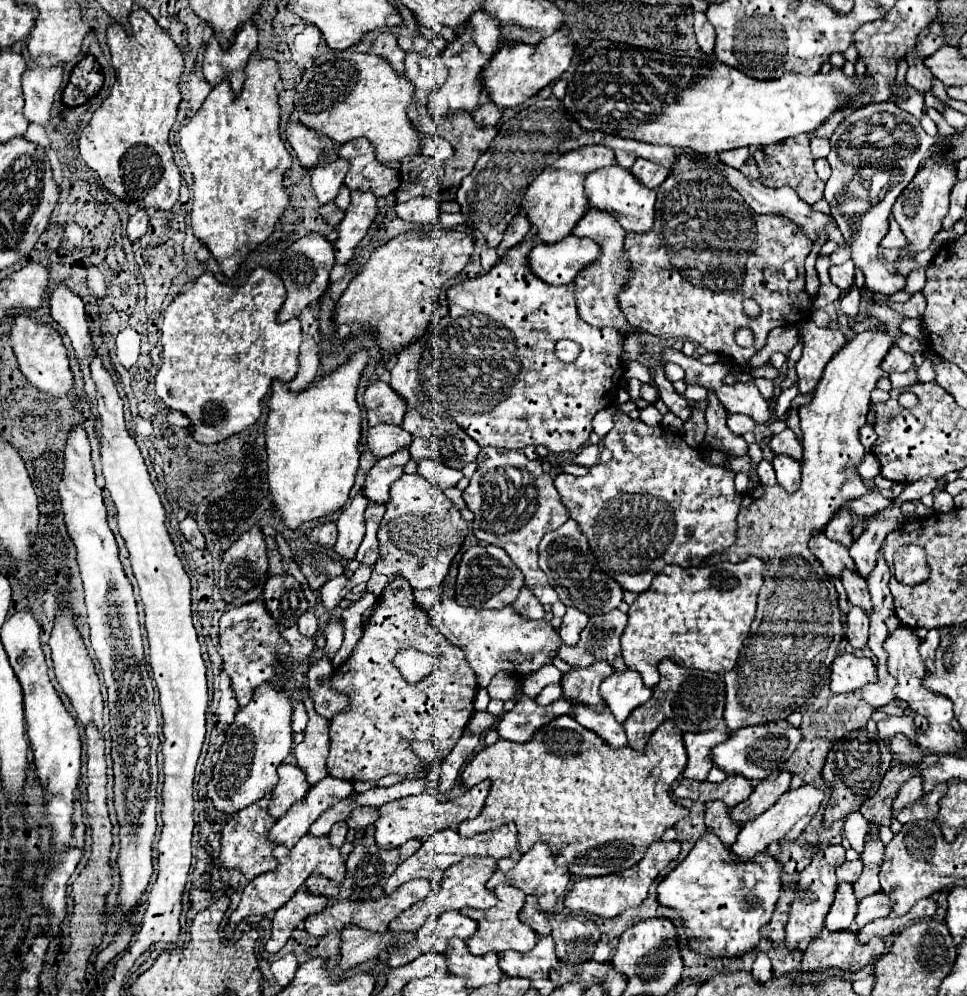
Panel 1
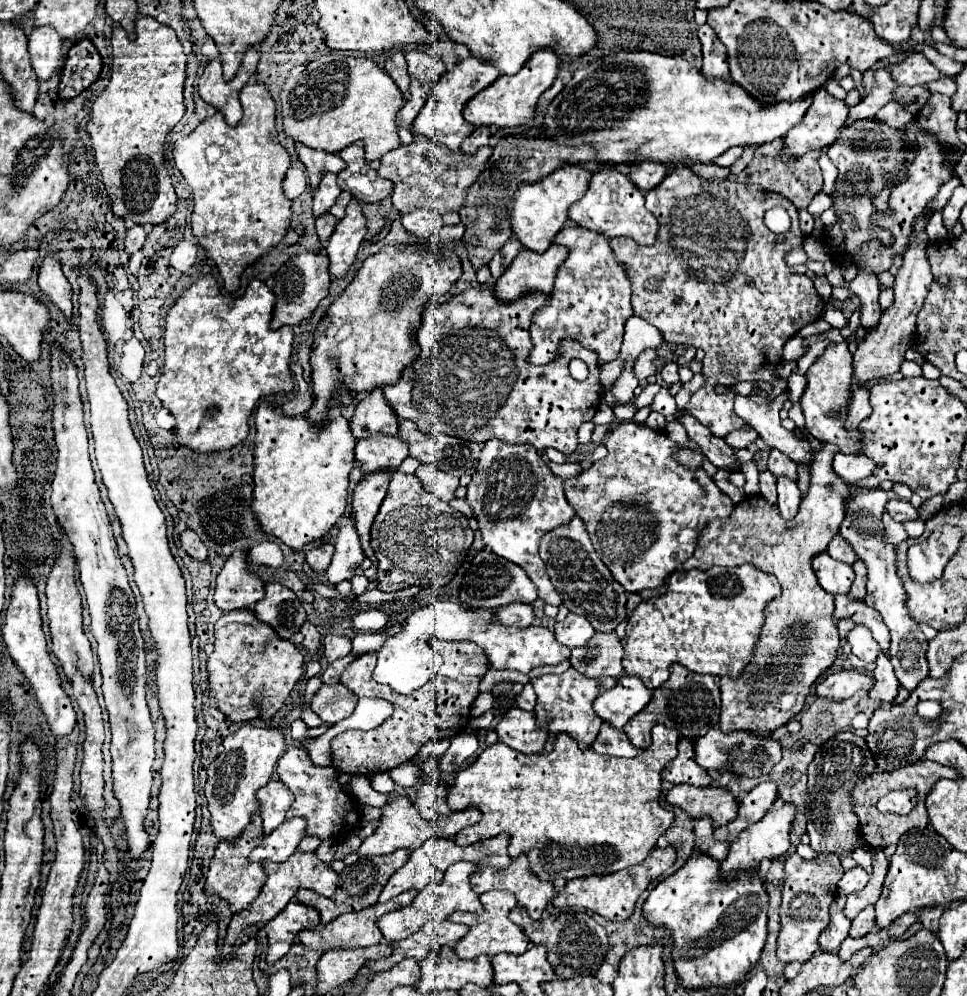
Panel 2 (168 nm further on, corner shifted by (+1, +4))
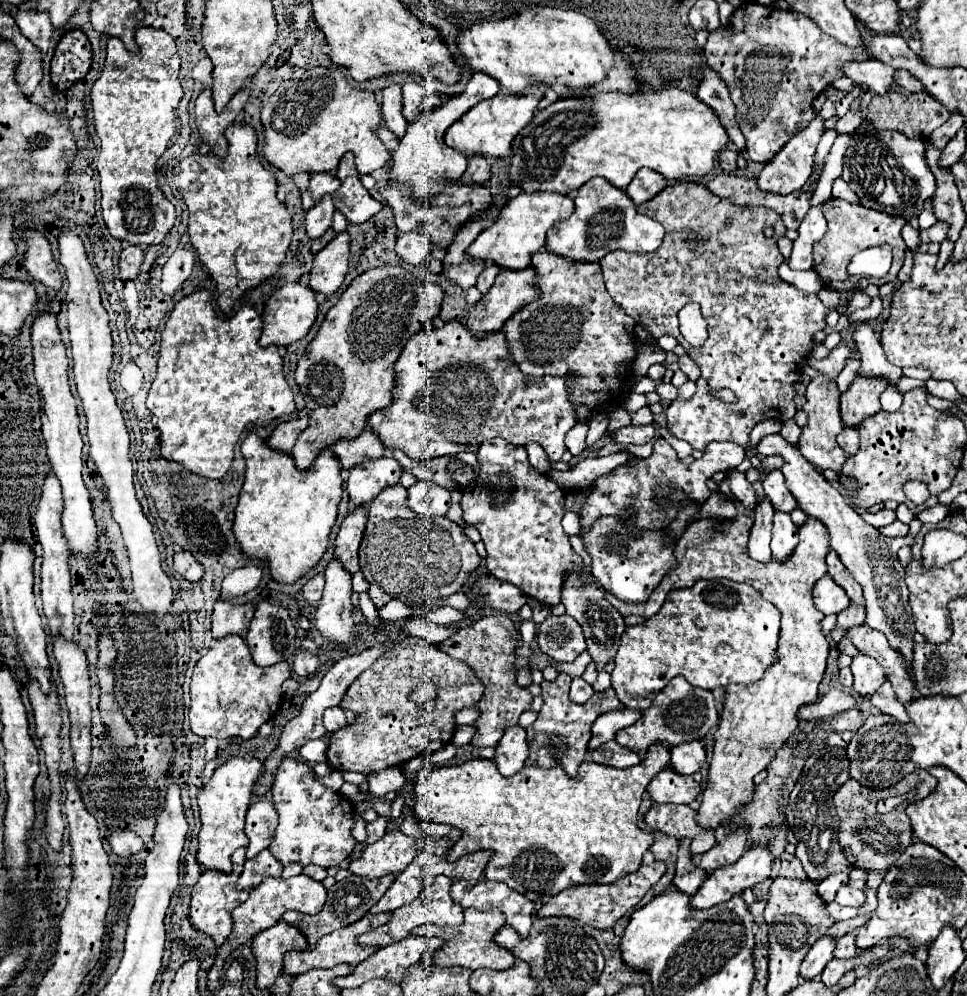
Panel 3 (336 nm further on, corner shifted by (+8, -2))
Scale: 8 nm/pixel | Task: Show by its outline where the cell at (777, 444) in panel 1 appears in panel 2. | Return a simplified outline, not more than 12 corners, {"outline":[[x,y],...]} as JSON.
{"outline":[[779,450],[769,454],[769,472],[797,480],[797,466]]}

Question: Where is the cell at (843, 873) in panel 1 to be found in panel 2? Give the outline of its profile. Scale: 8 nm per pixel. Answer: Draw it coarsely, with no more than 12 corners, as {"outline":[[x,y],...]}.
{"outline":[[861,866],[843,874],[837,892],[847,896],[869,882]]}

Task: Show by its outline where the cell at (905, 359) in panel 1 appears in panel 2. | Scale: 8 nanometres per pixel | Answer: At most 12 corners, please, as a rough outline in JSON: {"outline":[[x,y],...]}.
{"outline":[[925,224],[903,254],[893,304],[853,356],[855,380],[899,372],[933,282]]}

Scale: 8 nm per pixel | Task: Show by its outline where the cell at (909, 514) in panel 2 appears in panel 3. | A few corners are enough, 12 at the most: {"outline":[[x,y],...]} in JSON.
{"outline":[[900,520],[880,528],[884,536],[906,536],[908,526]]}

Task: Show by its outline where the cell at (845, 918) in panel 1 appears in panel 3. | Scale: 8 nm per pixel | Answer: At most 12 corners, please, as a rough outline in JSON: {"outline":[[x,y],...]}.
{"outline":[[836,938],[816,940],[802,962],[806,980],[822,974],[832,960]]}

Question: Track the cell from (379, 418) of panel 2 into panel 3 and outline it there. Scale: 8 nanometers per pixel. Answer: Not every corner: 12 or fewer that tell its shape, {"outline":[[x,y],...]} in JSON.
{"outline":[[370,428],[352,440],[338,440],[332,452],[342,468],[386,454],[380,436]]}

